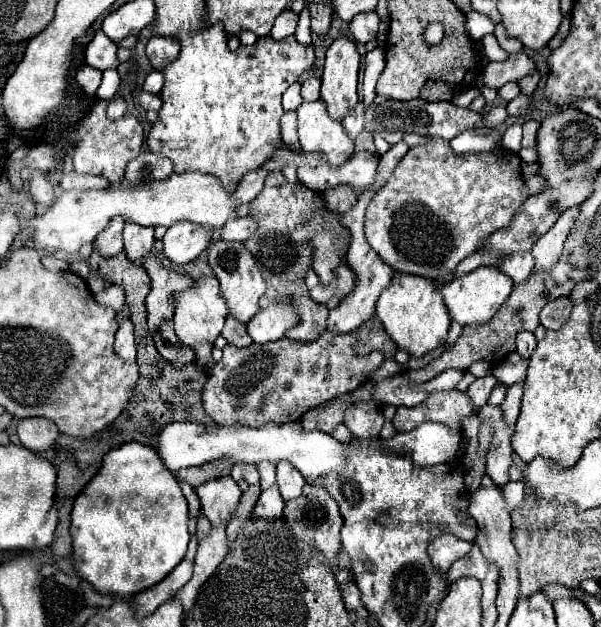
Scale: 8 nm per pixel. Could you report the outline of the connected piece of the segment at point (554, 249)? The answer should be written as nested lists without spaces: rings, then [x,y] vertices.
[[[579,207],[563,211],[559,215],[559,219],[555,221],[555,225],[533,245],[531,253],[537,257],[535,271],[545,271],[559,259],[559,255],[563,251],[563,243],[569,235],[569,229],[573,227],[577,215],[579,215]]]

